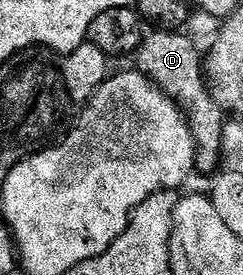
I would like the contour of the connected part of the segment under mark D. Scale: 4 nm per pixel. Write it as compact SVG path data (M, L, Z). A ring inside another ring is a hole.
M154 29L146 33L145 39L141 41L135 61L136 69L146 74L184 114L197 145L196 169L200 173L202 170L203 173L212 175L218 169L216 166L220 164L221 158L223 159L221 145L227 114L209 91L209 79L205 76L202 51L201 54L197 51L196 44L185 32Z

